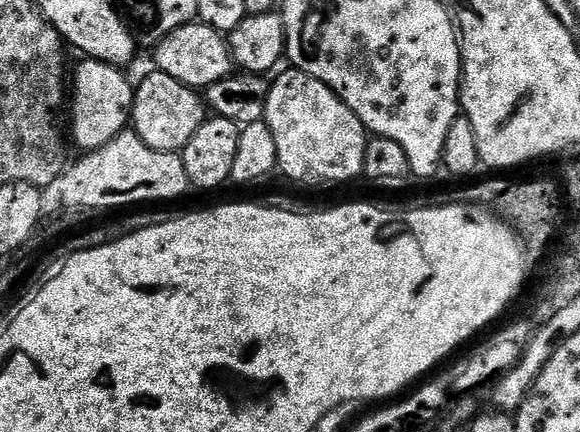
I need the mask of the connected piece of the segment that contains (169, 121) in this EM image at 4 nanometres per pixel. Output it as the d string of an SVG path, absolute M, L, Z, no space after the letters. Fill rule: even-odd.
M152 71L141 82L136 82L133 91L131 129L155 151L180 153L187 147L191 135L207 119L207 105L196 88L187 86L160 71Z

